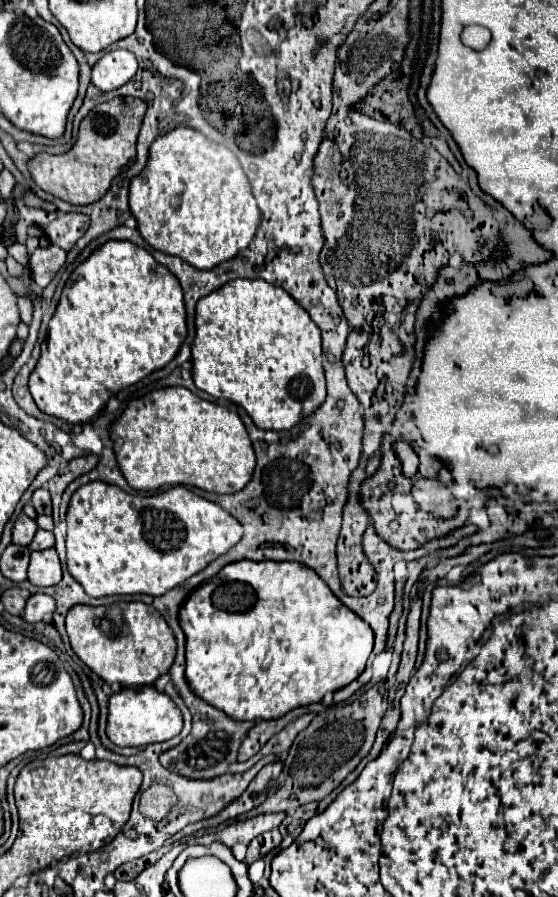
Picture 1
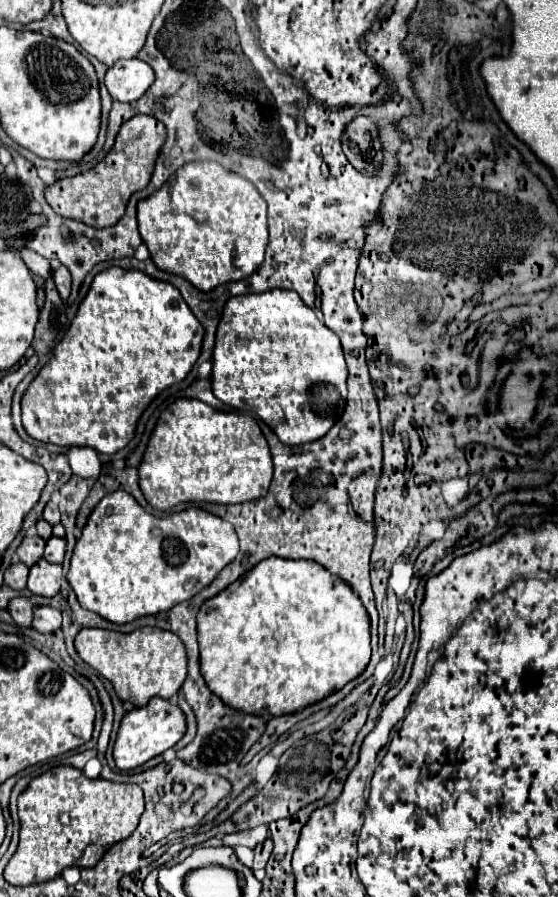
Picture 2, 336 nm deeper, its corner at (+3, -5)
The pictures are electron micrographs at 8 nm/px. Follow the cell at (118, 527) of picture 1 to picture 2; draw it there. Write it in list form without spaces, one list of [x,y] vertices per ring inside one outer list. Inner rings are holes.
[[[114,491],[106,495],[90,513],[88,523],[82,529],[82,535],[76,541],[72,553],[68,581],[84,609],[116,625],[124,625],[144,615],[168,611],[174,605],[192,599],[198,591],[208,587],[214,581],[214,577],[228,563],[234,561],[236,555],[238,537],[232,523],[198,507],[188,507],[168,517],[156,517],[144,511],[138,505],[138,501],[126,491]]]

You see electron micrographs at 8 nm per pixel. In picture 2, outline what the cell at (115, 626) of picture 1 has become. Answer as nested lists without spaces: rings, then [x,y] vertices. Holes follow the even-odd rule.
[[[142,627],[128,635],[118,633],[118,631],[104,631],[104,629],[82,629],[76,635],[76,651],[90,667],[94,667],[100,675],[112,681],[122,701],[130,701],[134,707],[144,707],[152,697],[162,697],[162,699],[174,697],[180,691],[186,679],[186,671],[188,671],[186,669],[186,647],[180,641],[180,637],[176,637],[172,631],[164,631],[158,627]]]

